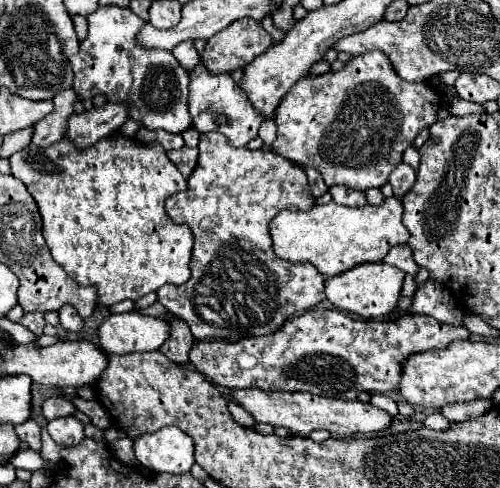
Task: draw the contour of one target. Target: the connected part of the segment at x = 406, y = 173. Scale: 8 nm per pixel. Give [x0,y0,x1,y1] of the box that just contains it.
[389,162,415,198]

